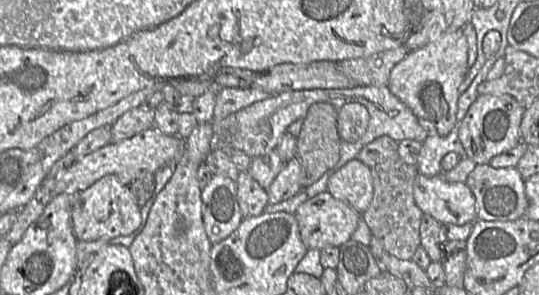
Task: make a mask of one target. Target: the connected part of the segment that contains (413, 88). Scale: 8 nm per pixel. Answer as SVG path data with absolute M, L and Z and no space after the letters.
M462 29L444 33L422 48L409 51L391 70L387 87L418 119L431 122L438 135L447 136L458 125L459 88L468 72L468 41Z

